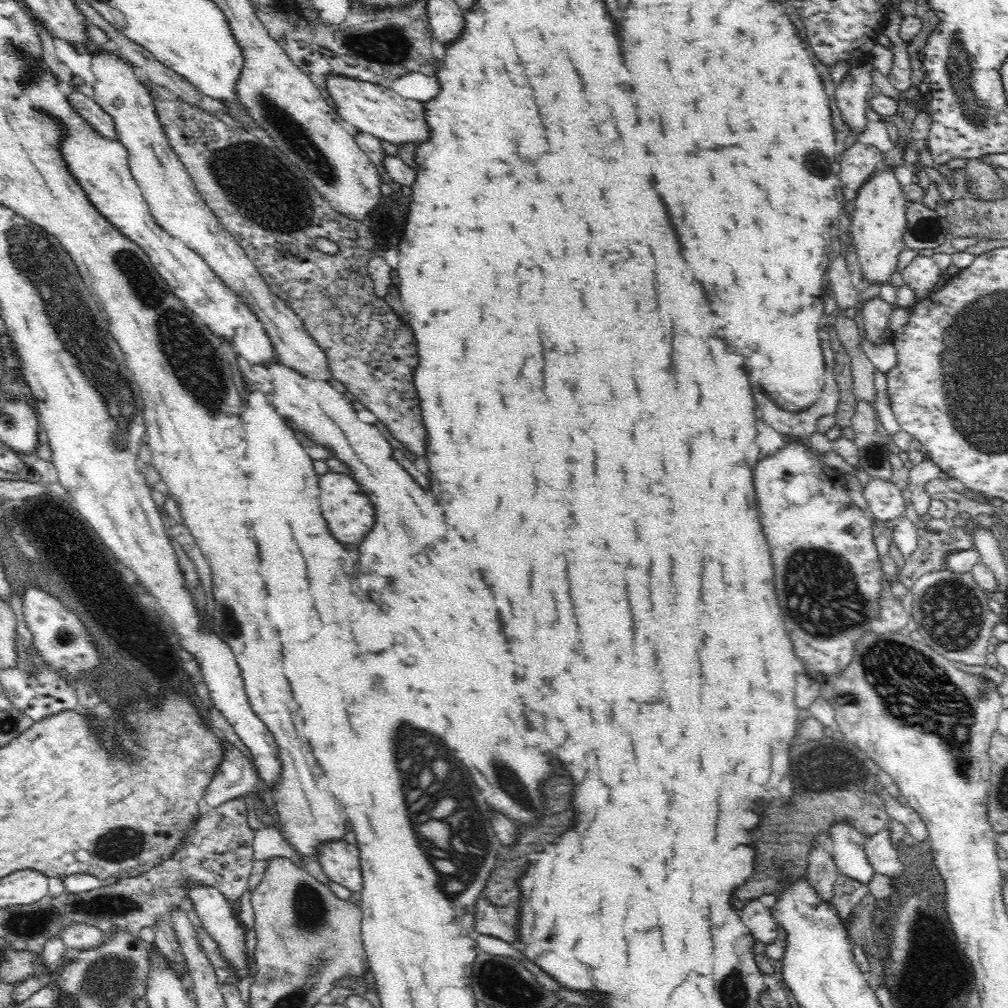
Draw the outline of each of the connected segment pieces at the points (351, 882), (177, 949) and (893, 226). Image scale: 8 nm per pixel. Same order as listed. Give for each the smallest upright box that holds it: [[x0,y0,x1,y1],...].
[[320,842,362,893],[153,921,193,992],[851,166,910,284]]

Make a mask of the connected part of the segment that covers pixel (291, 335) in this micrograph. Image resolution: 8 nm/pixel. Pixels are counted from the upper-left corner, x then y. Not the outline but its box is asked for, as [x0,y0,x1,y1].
[89,47,336,384]

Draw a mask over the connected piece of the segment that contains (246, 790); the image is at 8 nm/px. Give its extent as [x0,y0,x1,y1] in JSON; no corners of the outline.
[204,743,260,807]

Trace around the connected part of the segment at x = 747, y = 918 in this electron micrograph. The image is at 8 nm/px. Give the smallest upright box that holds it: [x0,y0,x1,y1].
[741,900,778,944]

